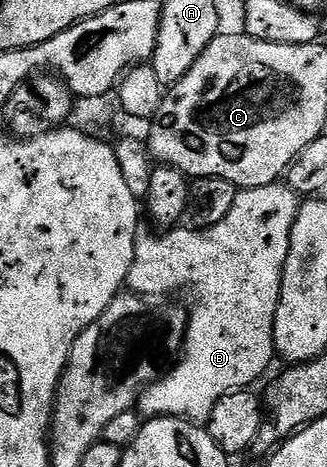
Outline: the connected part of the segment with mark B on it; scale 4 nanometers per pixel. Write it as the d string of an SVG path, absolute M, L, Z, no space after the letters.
M285 182L258 188L242 188L235 198L235 206L231 206L231 214L227 214L227 218L223 218L223 222L215 226L178 226L160 234L153 231L154 233L149 232L146 236L145 233L138 235L135 242L135 258L131 262L127 281L128 291L144 294L149 298L165 298L168 297L165 296L168 292L189 288L190 294L193 295L183 355L172 365L168 374L162 375L141 393L140 407L146 413L149 411L150 417L174 416L180 420L208 422L211 410L215 410L222 398L253 386L268 370L269 363L275 360L273 323L281 297L281 279L291 242L291 226L301 206L302 201L298 193Z

